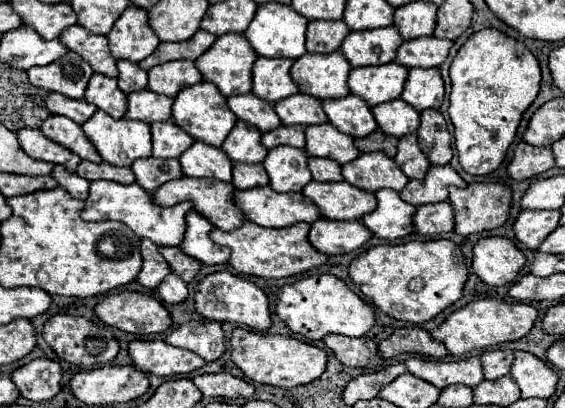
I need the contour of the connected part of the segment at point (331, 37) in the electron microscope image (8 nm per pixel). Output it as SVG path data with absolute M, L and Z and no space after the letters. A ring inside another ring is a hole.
M309 21L305 47L309 53L333 53L349 33L343 21Z

